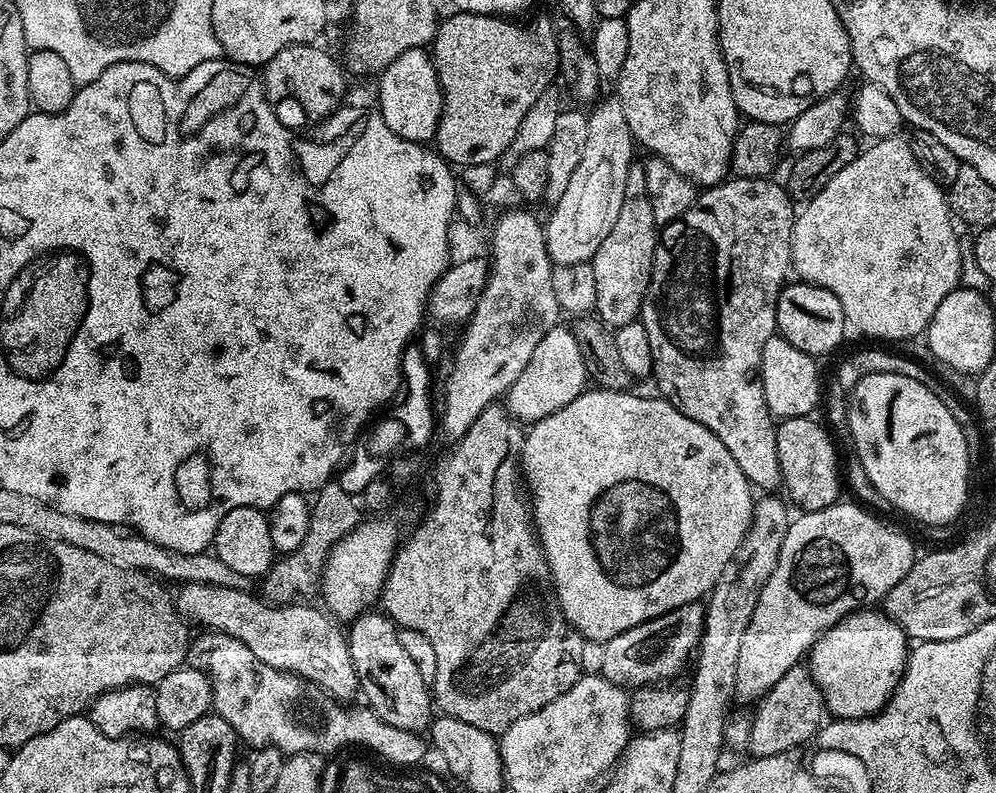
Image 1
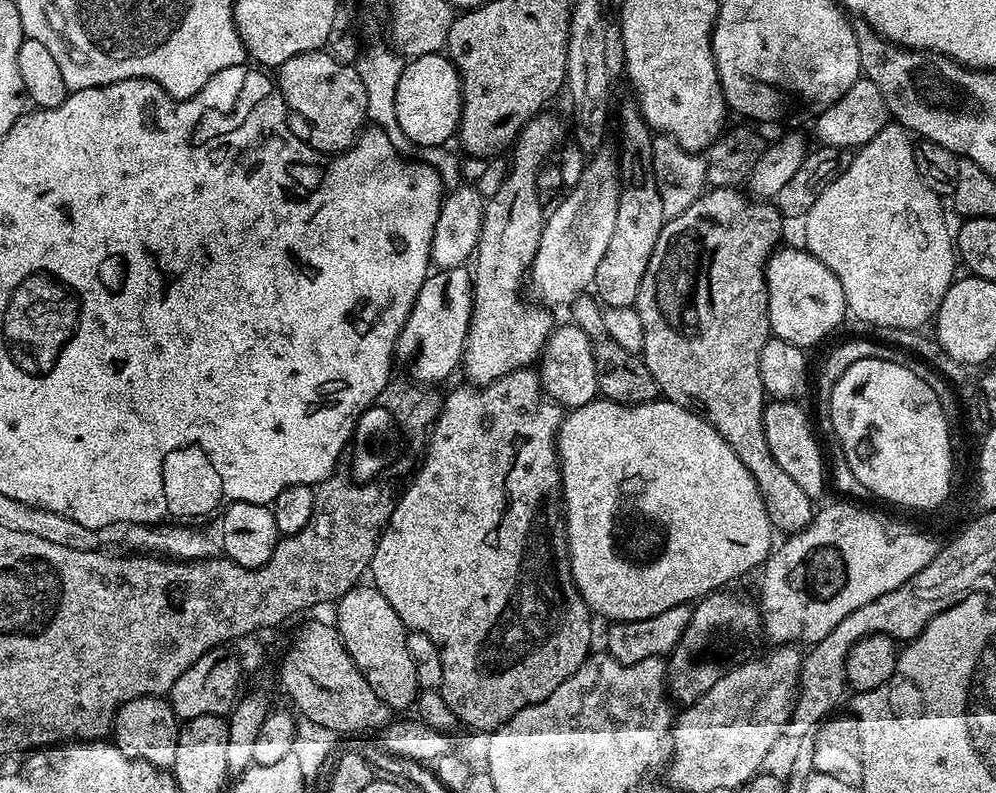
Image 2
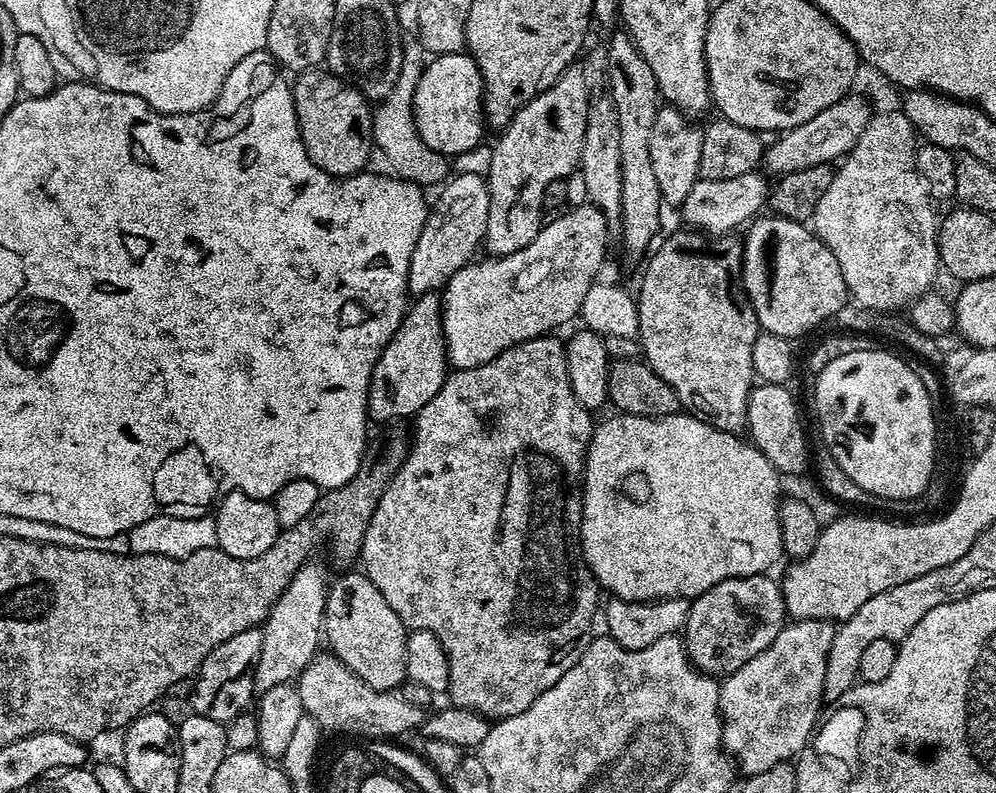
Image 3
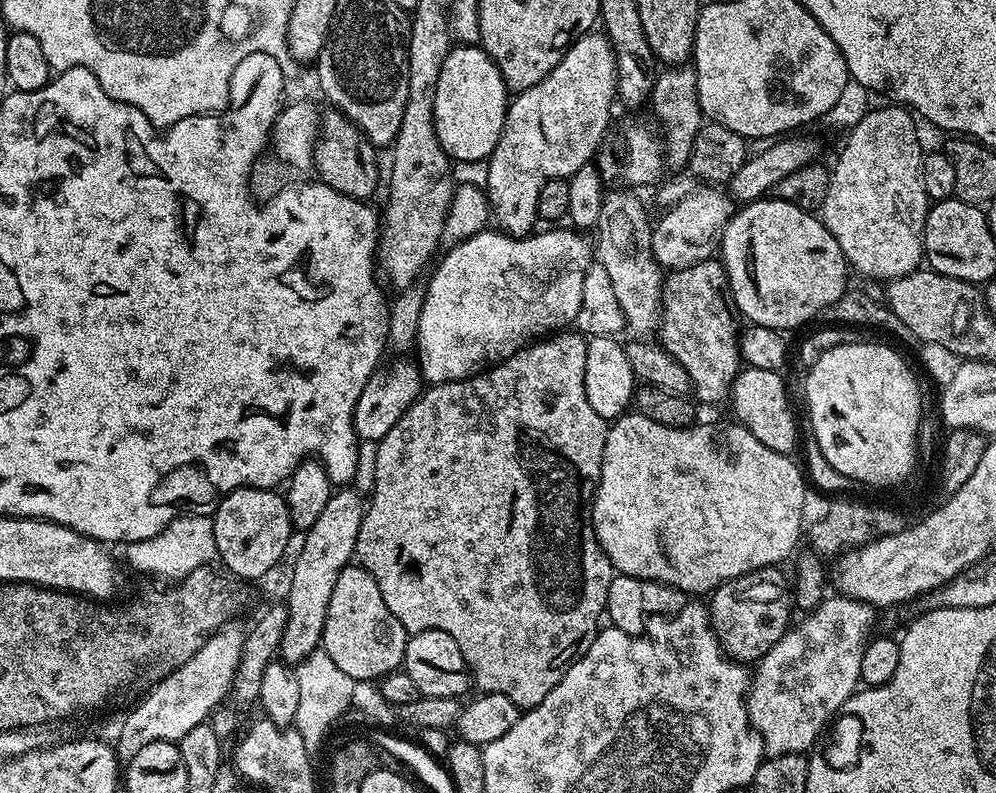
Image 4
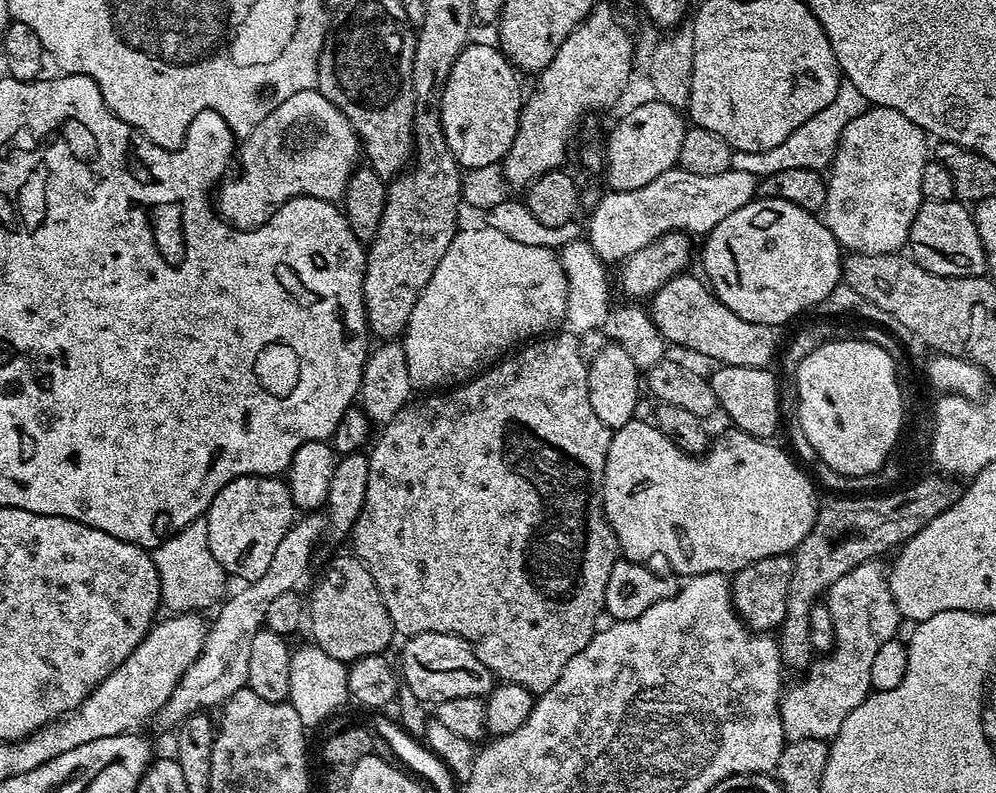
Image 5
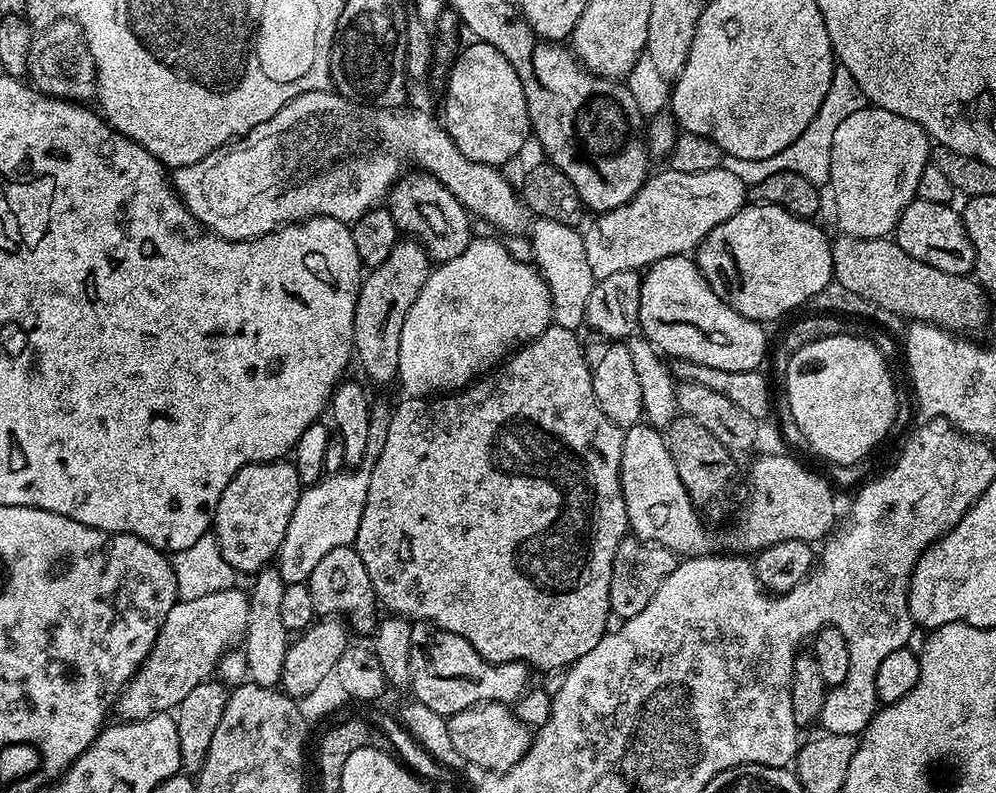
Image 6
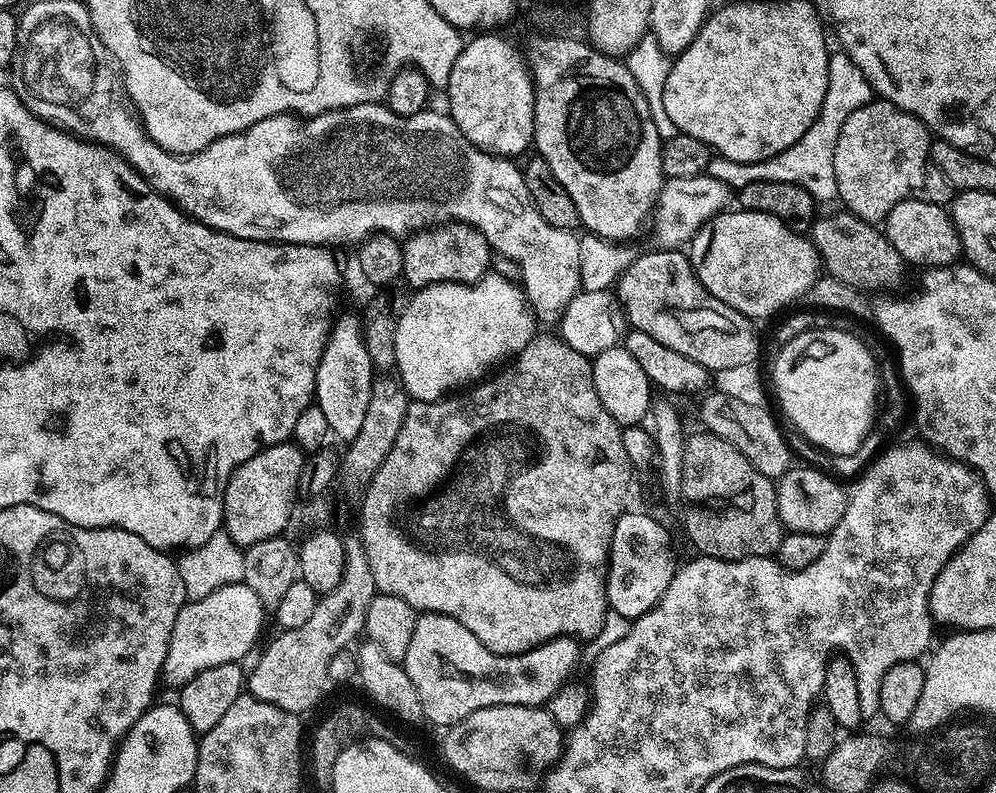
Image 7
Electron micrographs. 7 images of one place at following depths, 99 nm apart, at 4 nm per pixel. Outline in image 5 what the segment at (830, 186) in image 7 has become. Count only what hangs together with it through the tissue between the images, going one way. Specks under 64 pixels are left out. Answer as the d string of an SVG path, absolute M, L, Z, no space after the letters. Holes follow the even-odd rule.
M841 79L838 94L834 94L834 102L818 110L814 118L806 118L806 122L802 122L802 126L798 126L798 130L794 130L794 134L786 138L786 142L782 142L782 146L774 146L774 150L762 152L733 151L731 167L757 178L778 174L778 170L814 170L823 173L831 169L842 138L842 130L846 130L846 126L850 126L850 122L854 122L854 118L858 118L858 114L865 112L869 106L868 99L862 94L862 90L858 90L858 86L854 86L854 82Z

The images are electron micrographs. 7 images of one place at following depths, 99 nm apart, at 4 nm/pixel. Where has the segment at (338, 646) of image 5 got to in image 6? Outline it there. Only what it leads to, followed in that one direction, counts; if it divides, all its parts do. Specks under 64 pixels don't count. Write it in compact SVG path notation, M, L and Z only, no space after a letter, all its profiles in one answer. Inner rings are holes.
M355 547L330 551L318 562L318 566L311 570L306 583L310 590L310 598L314 601L317 617L343 618L353 629L356 627L365 634L375 629L378 623L376 592L372 588L370 574L366 574L366 566L362 566L362 558L356 553Z

